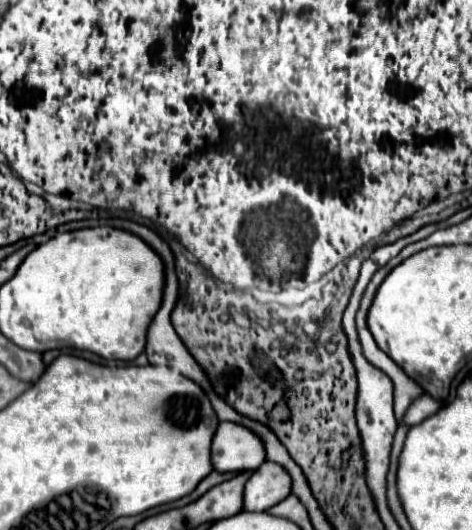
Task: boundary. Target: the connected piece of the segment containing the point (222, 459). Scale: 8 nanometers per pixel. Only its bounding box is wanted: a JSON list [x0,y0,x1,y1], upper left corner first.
[211,423,265,473]

